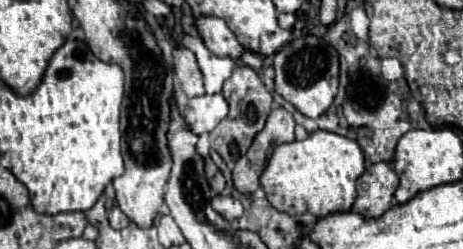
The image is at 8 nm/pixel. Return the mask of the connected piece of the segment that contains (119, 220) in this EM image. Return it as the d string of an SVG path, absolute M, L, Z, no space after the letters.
M117 206L109 212L109 222L111 222L111 226L117 228L117 230L119 230L119 228L125 228L125 226L131 224L131 220L129 220Z

